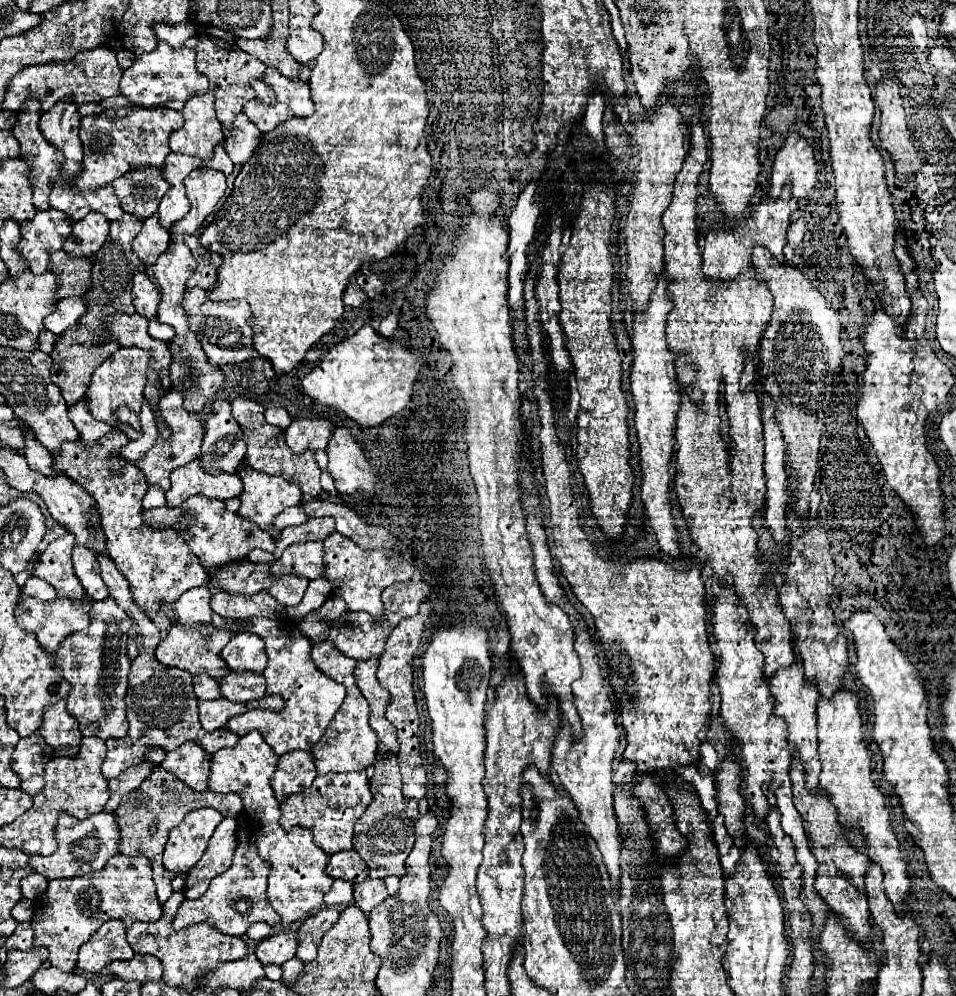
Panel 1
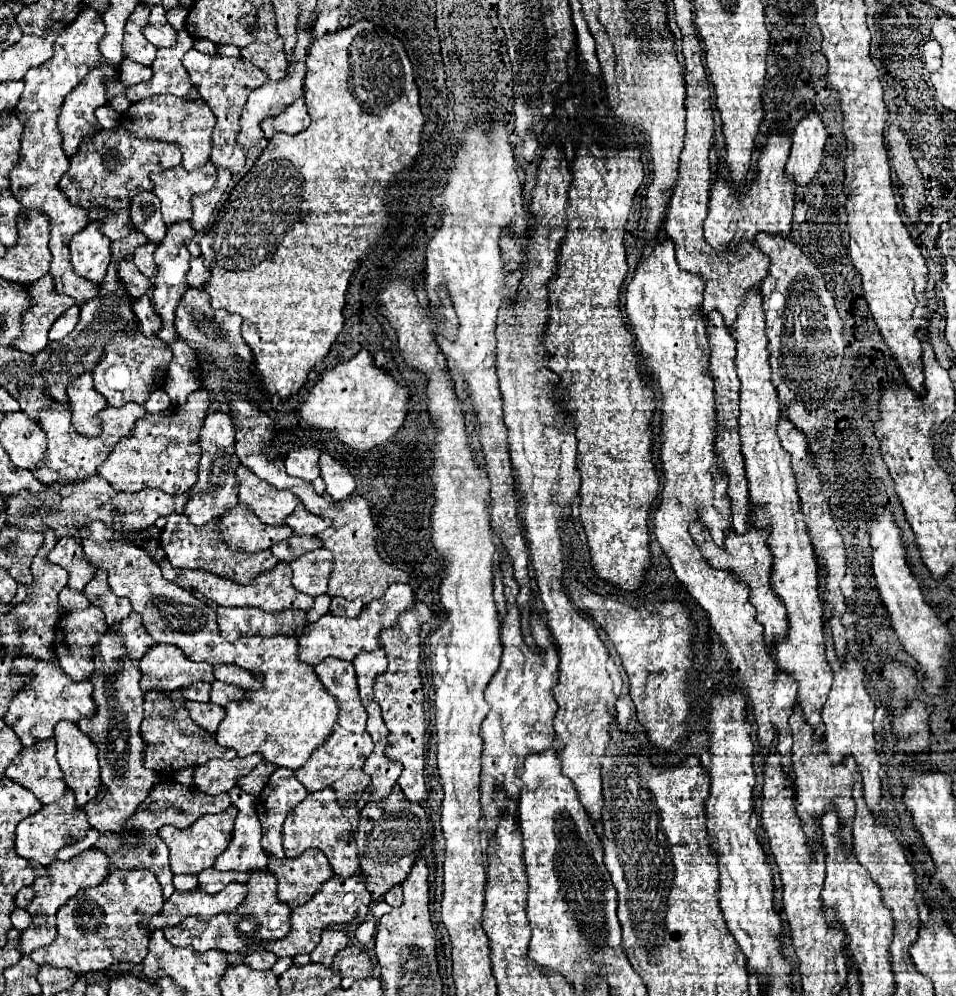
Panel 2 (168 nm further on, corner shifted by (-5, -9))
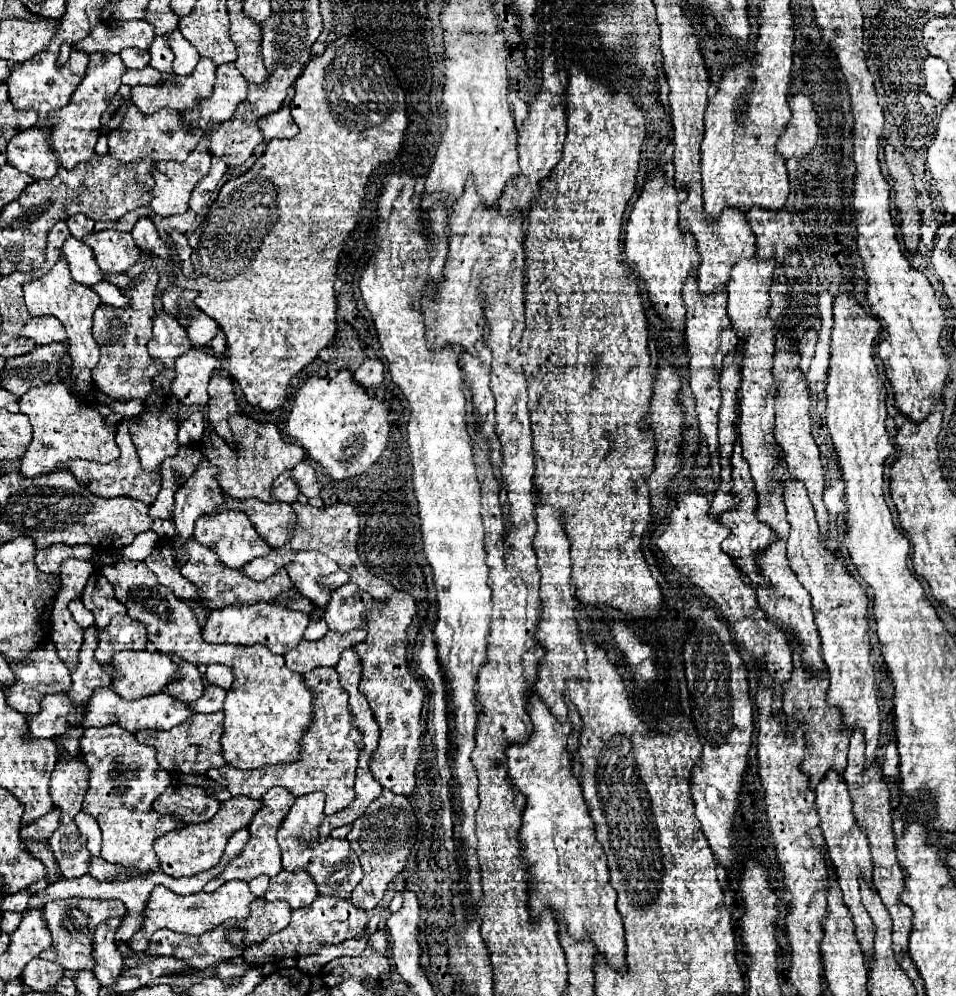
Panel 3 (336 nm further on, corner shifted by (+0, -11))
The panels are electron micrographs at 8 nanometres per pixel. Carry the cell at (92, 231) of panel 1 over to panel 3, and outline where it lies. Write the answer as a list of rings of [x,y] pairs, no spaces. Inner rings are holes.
[[[69,237],[63,245],[63,259],[69,265],[71,277],[81,285],[95,285],[101,281],[101,269],[93,259],[91,247],[85,247],[79,239]]]

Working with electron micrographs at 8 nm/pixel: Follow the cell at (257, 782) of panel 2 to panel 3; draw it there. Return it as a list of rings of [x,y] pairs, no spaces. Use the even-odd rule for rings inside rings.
[[[319,667],[313,669],[309,673],[303,675],[305,679],[305,687],[311,691],[313,695],[313,721],[309,723],[309,727],[305,729],[305,735],[301,737],[301,753],[299,759],[293,763],[279,763],[279,765],[265,765],[261,769],[251,769],[251,771],[243,771],[237,769],[233,765],[223,765],[219,769],[209,769],[207,777],[213,781],[221,781],[223,787],[231,793],[231,795],[245,795],[249,799],[261,799],[271,787],[285,787],[291,795],[299,797],[299,795],[307,795],[313,791],[323,791],[327,795],[325,799],[325,815],[333,815],[345,807],[349,807],[349,803],[353,803],[355,799],[355,791],[353,791],[353,781],[355,781],[355,769],[357,769],[357,757],[361,751],[361,733],[357,733],[357,729],[351,725],[351,715],[349,715],[349,703],[347,703],[347,691],[337,683],[337,671]]]

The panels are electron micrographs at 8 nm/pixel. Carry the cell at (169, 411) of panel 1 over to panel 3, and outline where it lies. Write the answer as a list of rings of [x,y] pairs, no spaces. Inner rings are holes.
[[[129,419],[125,423],[121,423],[117,427],[117,447],[121,449],[121,455],[119,459],[115,459],[113,463],[107,463],[107,465],[99,465],[99,463],[89,463],[89,461],[81,461],[81,459],[71,459],[69,461],[69,471],[73,473],[73,477],[83,485],[87,487],[93,495],[101,495],[101,497],[117,497],[117,495],[125,495],[125,497],[133,497],[133,499],[139,499],[147,505],[151,505],[155,499],[157,499],[157,493],[161,489],[161,475],[145,475],[141,471],[141,465],[139,465],[139,459],[137,459],[137,453],[135,453],[135,447],[133,447],[133,441],[131,441],[131,435],[129,435],[129,423],[133,423],[135,419]]]

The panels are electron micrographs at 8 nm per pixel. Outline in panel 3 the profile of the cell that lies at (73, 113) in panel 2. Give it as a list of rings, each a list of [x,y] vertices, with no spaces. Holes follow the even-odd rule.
[[[93,53],[89,55],[89,65],[83,81],[79,87],[73,91],[71,101],[67,107],[49,111],[47,115],[47,127],[51,131],[49,135],[49,145],[57,153],[57,161],[65,169],[73,169],[77,163],[89,161],[99,137],[99,127],[101,127],[101,115],[109,107],[109,99],[117,93],[121,87],[121,75],[127,71],[125,63],[121,61],[119,55],[113,53]]]

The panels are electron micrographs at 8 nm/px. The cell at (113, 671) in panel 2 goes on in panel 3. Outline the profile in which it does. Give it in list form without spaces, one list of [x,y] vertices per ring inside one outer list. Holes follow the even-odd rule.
[[[109,725],[87,729],[81,739],[81,751],[83,761],[91,771],[83,813],[99,823],[103,833],[101,857],[109,863],[133,867],[141,873],[159,871],[161,863],[153,851],[153,841],[187,827],[187,823],[181,817],[153,811],[153,801],[171,783],[171,775],[155,761],[153,747],[141,745],[129,731],[121,731],[121,727]]]

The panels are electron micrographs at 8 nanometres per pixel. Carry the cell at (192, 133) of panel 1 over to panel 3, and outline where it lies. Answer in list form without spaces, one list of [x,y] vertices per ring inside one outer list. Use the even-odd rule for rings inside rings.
[[[129,107],[129,111],[125,113],[125,123],[113,131],[113,135],[109,135],[109,155],[115,157],[117,161],[123,163],[133,163],[133,161],[143,161],[143,159],[153,159],[153,161],[185,161],[189,151],[197,145],[197,141],[201,139],[201,131],[187,131],[183,121],[181,121],[181,113],[179,111],[157,111],[157,115],[149,115],[143,117],[141,113],[137,113],[137,107]]]

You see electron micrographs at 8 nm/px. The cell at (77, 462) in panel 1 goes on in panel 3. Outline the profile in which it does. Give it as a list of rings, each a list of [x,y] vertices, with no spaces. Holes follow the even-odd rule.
[[[55,381],[33,387],[21,397],[19,405],[21,413],[25,413],[33,425],[33,441],[29,443],[27,453],[21,459],[21,473],[25,477],[35,477],[39,473],[49,473],[55,469],[67,469],[67,461],[77,457],[97,463],[111,463],[113,455],[119,455],[115,431],[107,427],[105,419],[101,419],[95,409],[79,405],[65,383]]]

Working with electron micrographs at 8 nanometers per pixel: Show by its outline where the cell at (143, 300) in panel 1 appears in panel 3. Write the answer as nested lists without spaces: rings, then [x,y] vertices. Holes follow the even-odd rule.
[[[115,229],[87,235],[83,243],[93,249],[97,265],[109,273],[125,273],[141,257],[141,249],[137,249],[133,237]]]

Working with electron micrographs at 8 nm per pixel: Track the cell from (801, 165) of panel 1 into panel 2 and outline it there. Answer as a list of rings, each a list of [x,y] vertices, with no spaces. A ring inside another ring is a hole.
[[[810,113],[798,123],[792,133],[792,149],[786,163],[786,173],[794,177],[796,185],[806,187],[816,179],[818,169],[822,167],[824,143],[826,129],[820,117],[816,113]]]

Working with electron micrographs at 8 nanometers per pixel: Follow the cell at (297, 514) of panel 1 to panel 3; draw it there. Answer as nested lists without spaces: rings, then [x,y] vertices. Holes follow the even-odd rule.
[[[223,511],[217,515],[203,515],[195,523],[193,539],[201,545],[215,545],[217,547],[217,559],[229,569],[241,569],[247,561],[255,557],[263,557],[271,553],[271,547],[253,531],[253,525],[249,523],[247,515],[241,511]]]

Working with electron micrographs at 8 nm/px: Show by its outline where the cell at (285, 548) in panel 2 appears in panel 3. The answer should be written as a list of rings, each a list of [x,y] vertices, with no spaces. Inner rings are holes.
[[[271,551],[265,557],[257,557],[253,561],[249,561],[241,571],[243,575],[247,575],[253,581],[265,581],[271,575],[275,575],[281,567],[285,567],[287,563],[291,563],[295,553],[279,553],[279,551]]]

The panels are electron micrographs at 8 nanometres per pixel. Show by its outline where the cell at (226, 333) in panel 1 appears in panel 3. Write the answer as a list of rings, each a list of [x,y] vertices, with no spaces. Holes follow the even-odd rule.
[[[169,285],[163,295],[163,309],[169,315],[175,315],[181,327],[185,327],[191,343],[195,347],[205,347],[219,331],[217,321],[207,317],[197,305],[195,305],[195,291],[181,289],[177,285]]]

